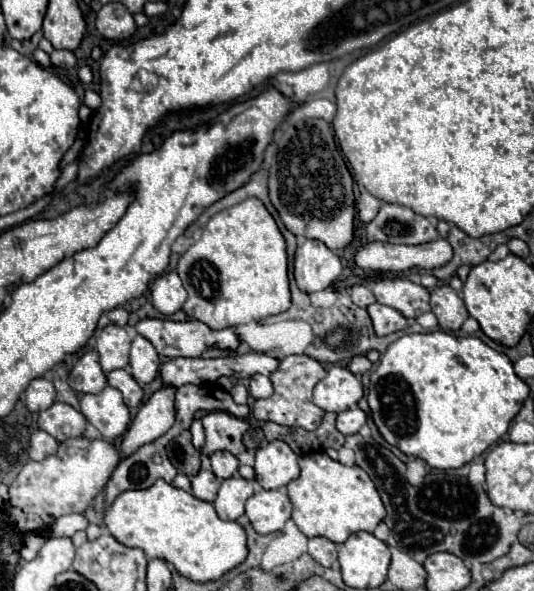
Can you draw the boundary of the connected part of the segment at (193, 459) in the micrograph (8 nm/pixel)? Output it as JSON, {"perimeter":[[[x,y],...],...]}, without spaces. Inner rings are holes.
{"perimeter":[[[183,431],[167,445],[167,455],[169,455],[169,461],[175,465],[175,469],[179,473],[185,473],[187,477],[193,477],[201,467],[199,451],[193,447],[189,431]]]}

